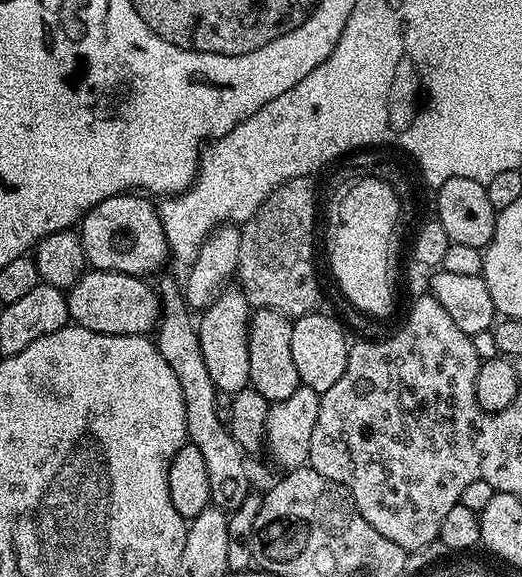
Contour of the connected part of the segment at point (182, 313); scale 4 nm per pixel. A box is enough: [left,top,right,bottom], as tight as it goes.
[156,278,252,512]

